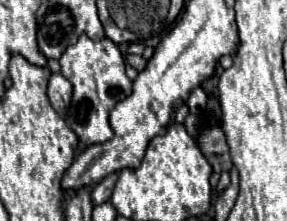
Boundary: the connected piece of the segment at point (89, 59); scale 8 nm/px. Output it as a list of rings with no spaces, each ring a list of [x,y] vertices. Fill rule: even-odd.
[[[82,34],[74,46],[66,48],[60,58],[60,66],[62,76],[74,86],[74,96],[66,122],[80,138],[80,150],[90,144],[110,140],[114,132],[108,124],[108,114],[120,100],[124,100],[132,92],[132,82],[124,72],[124,58],[116,44],[108,38],[90,40],[86,34]]]

